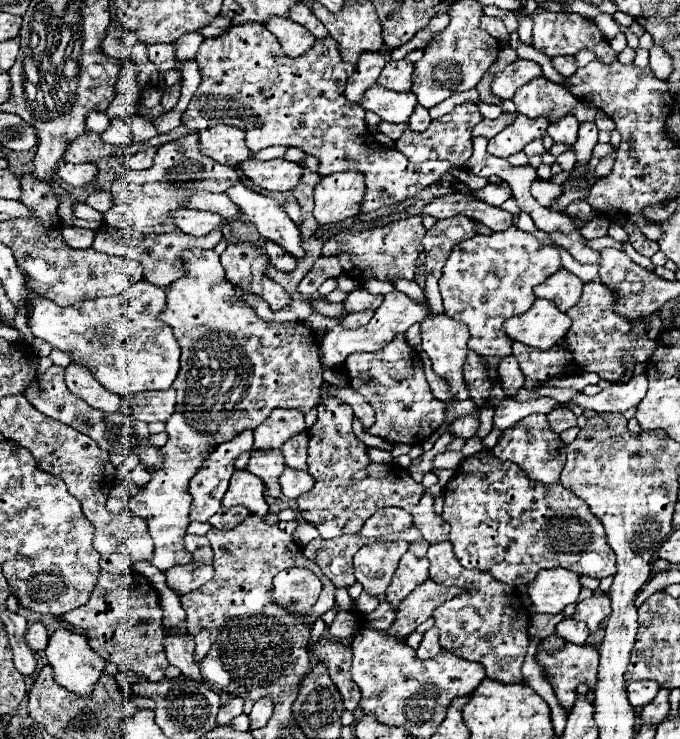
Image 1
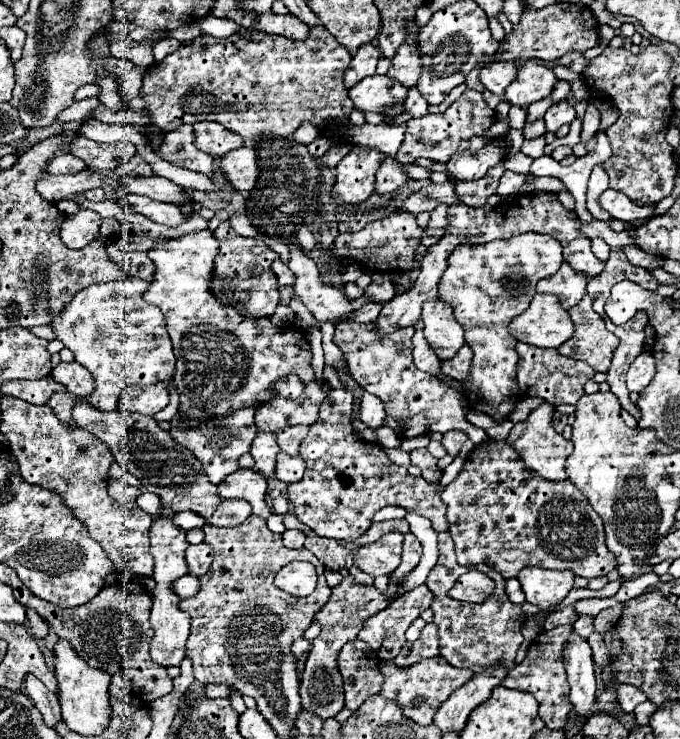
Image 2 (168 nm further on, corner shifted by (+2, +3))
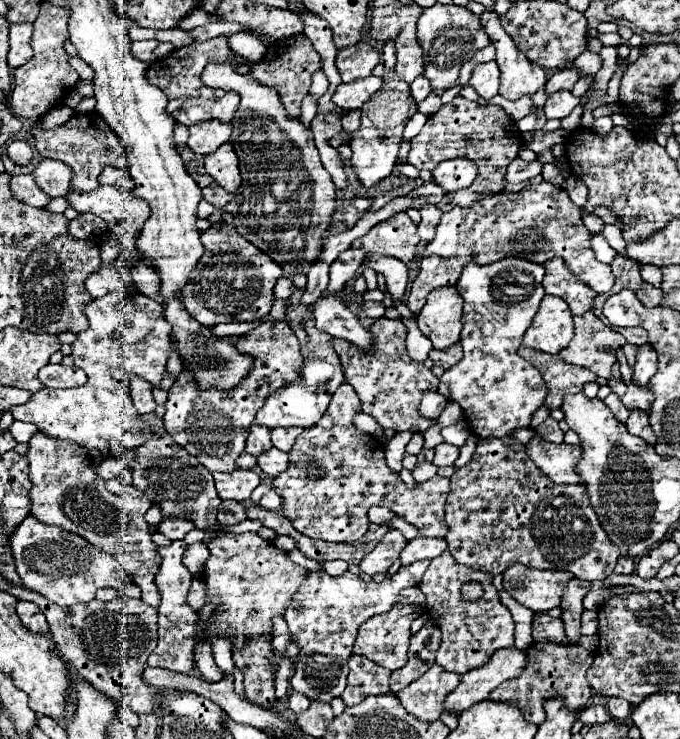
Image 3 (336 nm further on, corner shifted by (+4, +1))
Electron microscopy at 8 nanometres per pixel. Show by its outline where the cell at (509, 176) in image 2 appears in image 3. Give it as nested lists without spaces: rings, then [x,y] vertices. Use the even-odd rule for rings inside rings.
[[[519,157],[511,161],[511,165],[507,167],[507,183],[523,183],[523,181],[529,181],[533,177],[537,177],[543,169],[543,163],[539,161],[531,161],[531,163],[523,163]]]

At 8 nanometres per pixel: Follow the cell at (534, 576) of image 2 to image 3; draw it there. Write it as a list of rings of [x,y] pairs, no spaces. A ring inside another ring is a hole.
[[[515,563],[503,573],[503,589],[509,591],[511,597],[517,599],[527,609],[531,609],[535,613],[543,613],[553,607],[559,607],[561,593],[571,577],[573,575],[569,571],[541,571],[541,569],[531,569],[531,567],[523,569],[521,563]]]

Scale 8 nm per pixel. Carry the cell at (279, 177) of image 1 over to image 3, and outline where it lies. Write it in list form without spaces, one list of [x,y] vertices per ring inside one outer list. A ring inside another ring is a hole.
[[[223,143],[219,151],[211,153],[203,161],[205,171],[229,193],[235,193],[237,187],[241,185],[241,175],[239,175],[239,159],[233,151],[231,143]]]

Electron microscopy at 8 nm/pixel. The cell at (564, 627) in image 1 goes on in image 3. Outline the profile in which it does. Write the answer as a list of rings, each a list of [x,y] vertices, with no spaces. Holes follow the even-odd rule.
[[[583,611],[581,633],[583,635],[595,635],[595,631],[597,631],[597,611]]]

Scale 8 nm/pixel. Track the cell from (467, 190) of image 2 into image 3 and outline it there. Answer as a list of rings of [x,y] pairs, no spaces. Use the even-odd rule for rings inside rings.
[[[455,97],[449,105],[443,105],[435,115],[431,115],[417,137],[411,139],[411,151],[407,161],[419,170],[433,171],[441,161],[465,157],[475,161],[477,179],[471,187],[449,193],[447,199],[441,199],[437,207],[441,211],[451,211],[455,205],[469,207],[483,195],[493,195],[505,187],[505,169],[521,151],[521,131],[517,123],[497,105],[481,107],[475,101]]]

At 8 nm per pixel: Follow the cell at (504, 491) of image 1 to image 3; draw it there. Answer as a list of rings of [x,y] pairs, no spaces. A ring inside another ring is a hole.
[[[513,437],[479,439],[473,459],[465,467],[459,467],[451,477],[445,521],[449,525],[445,539],[455,561],[491,575],[501,575],[507,567],[519,561],[527,567],[569,571],[577,579],[597,581],[609,577],[619,559],[619,549],[607,539],[607,533],[589,505],[585,487],[551,483],[551,479],[527,459],[525,445]]]

